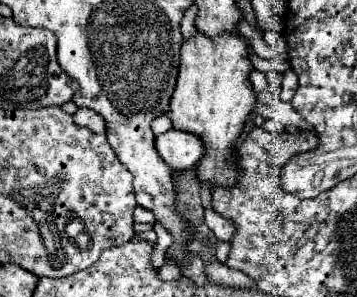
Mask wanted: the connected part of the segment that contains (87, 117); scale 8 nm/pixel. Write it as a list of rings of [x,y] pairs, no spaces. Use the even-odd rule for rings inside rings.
[[[78,108],[78,112],[74,114],[74,122],[78,122],[78,126],[84,126],[96,134],[106,134],[104,118],[90,108]]]

